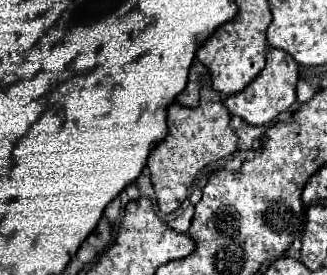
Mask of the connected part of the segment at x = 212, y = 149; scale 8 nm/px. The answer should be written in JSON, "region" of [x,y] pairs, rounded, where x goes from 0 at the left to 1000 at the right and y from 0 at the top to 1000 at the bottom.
{"region":[[[621,324],[615,367],[602,389],[560,389],[529,375],[517,389],[517,484],[456,564],[450,607],[462,622],[462,665],[480,702],[486,767],[535,767],[572,716],[572,687],[590,665],[596,636],[639,593],[706,564],[725,542],[725,491],[700,462],[700,404],[682,382],[682,345],[657,324]]]}

